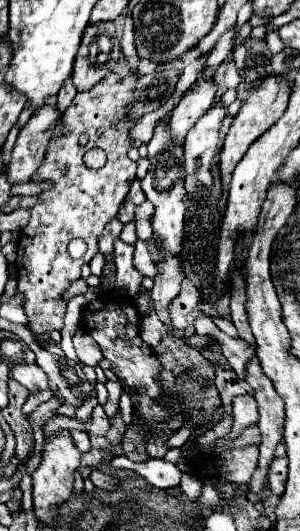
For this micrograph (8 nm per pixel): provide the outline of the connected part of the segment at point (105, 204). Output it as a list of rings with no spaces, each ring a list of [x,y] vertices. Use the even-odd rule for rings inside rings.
[[[119,61],[115,69],[103,77],[103,81],[89,91],[77,93],[67,107],[67,113],[63,113],[65,129],[55,137],[55,141],[49,143],[41,167],[31,175],[33,183],[53,183],[51,189],[39,193],[41,203],[29,209],[31,219],[27,227],[21,229],[17,239],[17,291],[25,297],[25,311],[29,317],[27,327],[41,345],[45,345],[45,339],[49,339],[49,331],[61,331],[67,307],[61,295],[73,281],[81,277],[81,267],[99,251],[97,239],[103,227],[117,217],[131,183],[135,181],[137,163],[127,157],[129,149],[133,147],[129,133],[135,125],[135,119],[127,119],[127,111],[135,105],[135,83],[137,75],[129,63]],[[99,127],[105,131],[103,137],[97,137]],[[81,135],[87,135],[85,145],[79,141]],[[93,147],[101,147],[107,153],[107,165],[103,169],[87,169],[83,163],[83,153]],[[77,237],[87,243],[87,251],[81,259],[71,259],[67,253],[67,243]]]

